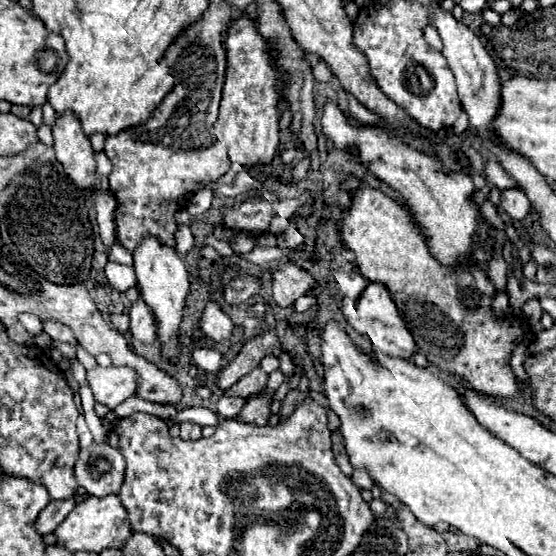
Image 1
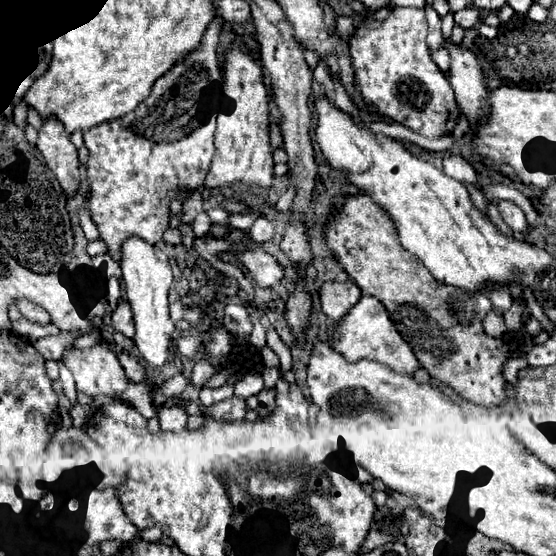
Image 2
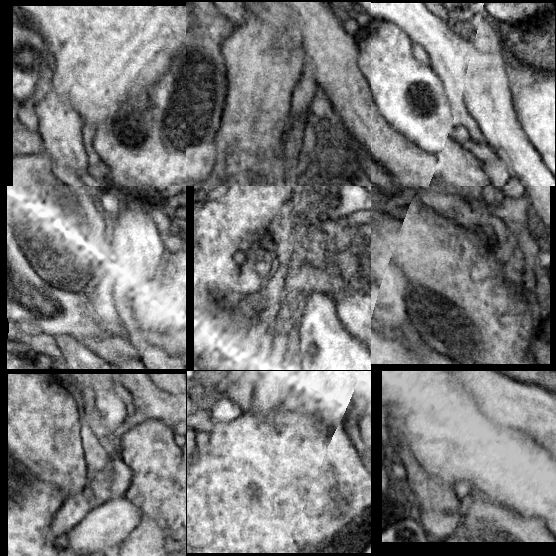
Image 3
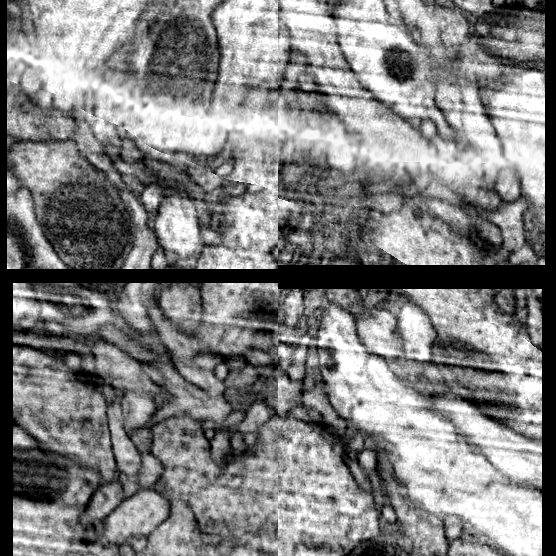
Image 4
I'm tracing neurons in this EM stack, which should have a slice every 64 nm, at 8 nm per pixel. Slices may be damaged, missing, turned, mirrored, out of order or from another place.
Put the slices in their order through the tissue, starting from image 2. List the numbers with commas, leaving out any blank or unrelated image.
2, 1, 3, 4

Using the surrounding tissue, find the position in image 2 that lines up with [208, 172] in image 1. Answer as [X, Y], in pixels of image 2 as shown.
[191, 161]

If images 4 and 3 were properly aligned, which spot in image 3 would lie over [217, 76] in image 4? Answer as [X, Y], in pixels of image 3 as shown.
[227, 103]

